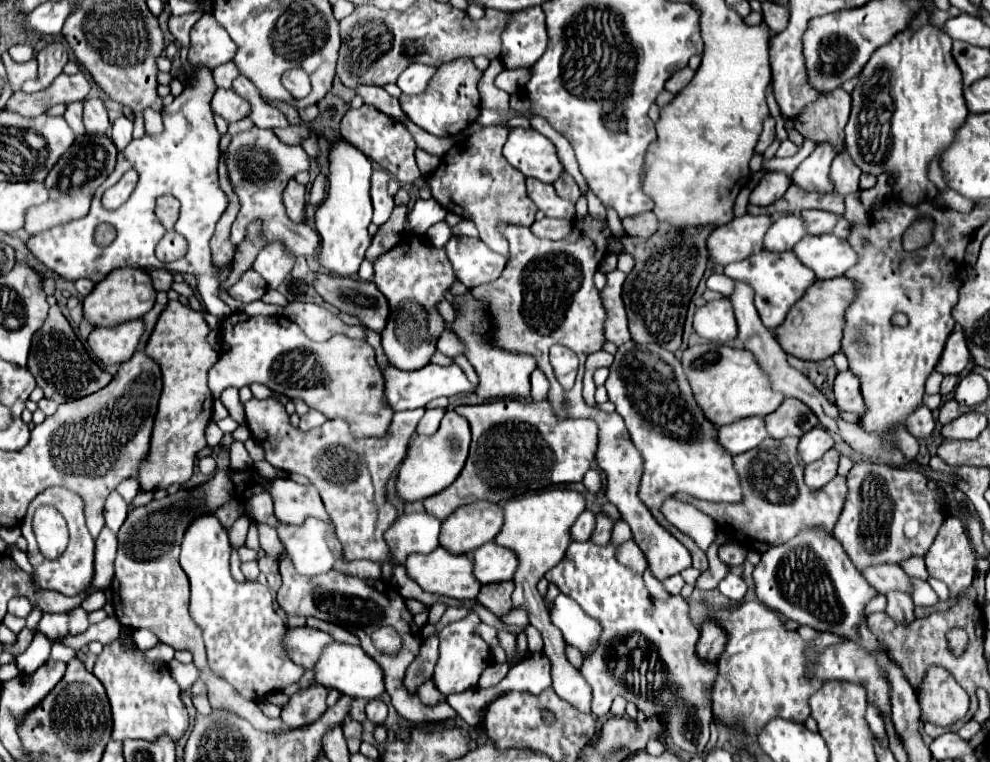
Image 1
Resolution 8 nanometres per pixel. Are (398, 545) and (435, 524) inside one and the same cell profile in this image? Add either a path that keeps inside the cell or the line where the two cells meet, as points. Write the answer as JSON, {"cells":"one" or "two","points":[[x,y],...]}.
{"cells":"one","points":[[406,529]]}

